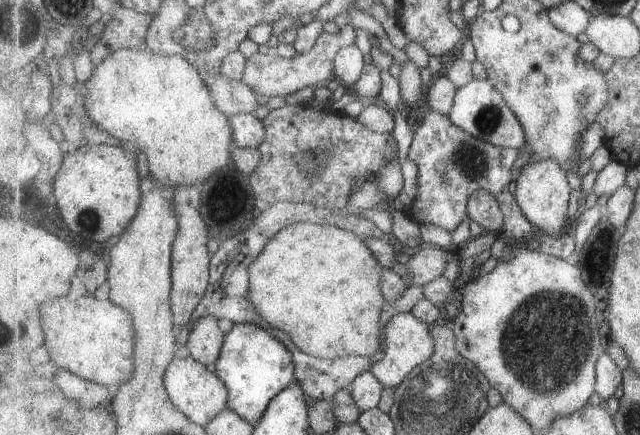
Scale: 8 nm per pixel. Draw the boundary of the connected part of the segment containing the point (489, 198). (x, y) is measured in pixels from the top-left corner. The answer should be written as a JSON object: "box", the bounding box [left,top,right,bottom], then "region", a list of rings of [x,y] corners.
{"box":[467,189,505,233],"region":[[[486,189],[474,191],[467,204],[469,216],[484,232],[501,233],[505,216],[499,200]]]}

